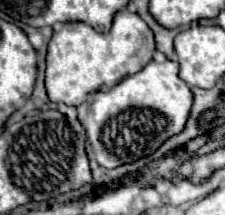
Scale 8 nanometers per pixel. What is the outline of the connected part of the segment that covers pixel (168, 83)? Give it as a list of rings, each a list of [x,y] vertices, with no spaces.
[[[151,61],[145,69],[125,77],[109,91],[95,91],[79,109],[79,121],[87,131],[95,161],[113,169],[133,163],[157,151],[169,137],[181,133],[193,107],[191,87],[179,79],[179,63]]]

